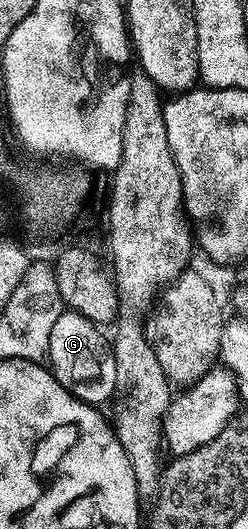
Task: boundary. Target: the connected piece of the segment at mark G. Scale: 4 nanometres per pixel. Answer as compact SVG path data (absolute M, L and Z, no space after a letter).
M65 310L51 331L47 364L59 384L77 399L89 405L101 406L112 399L117 377L113 351L98 330L96 323Z

